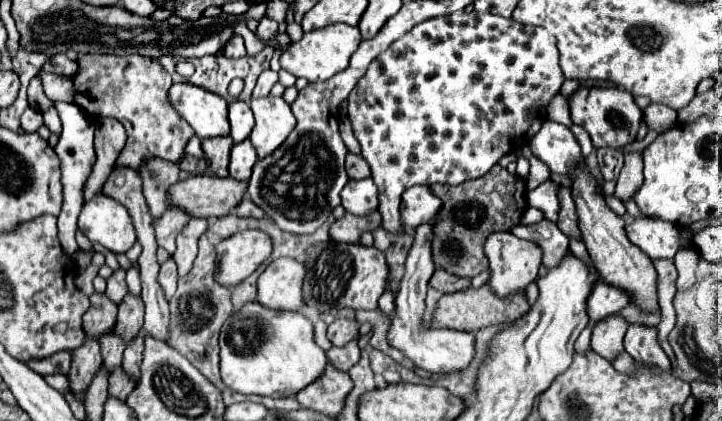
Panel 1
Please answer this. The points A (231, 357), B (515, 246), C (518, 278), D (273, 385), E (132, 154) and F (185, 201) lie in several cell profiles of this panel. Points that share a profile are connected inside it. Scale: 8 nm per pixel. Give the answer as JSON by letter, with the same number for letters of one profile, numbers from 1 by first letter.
{"A":1,"B":2,"C":2,"D":1,"E":3,"F":4}

